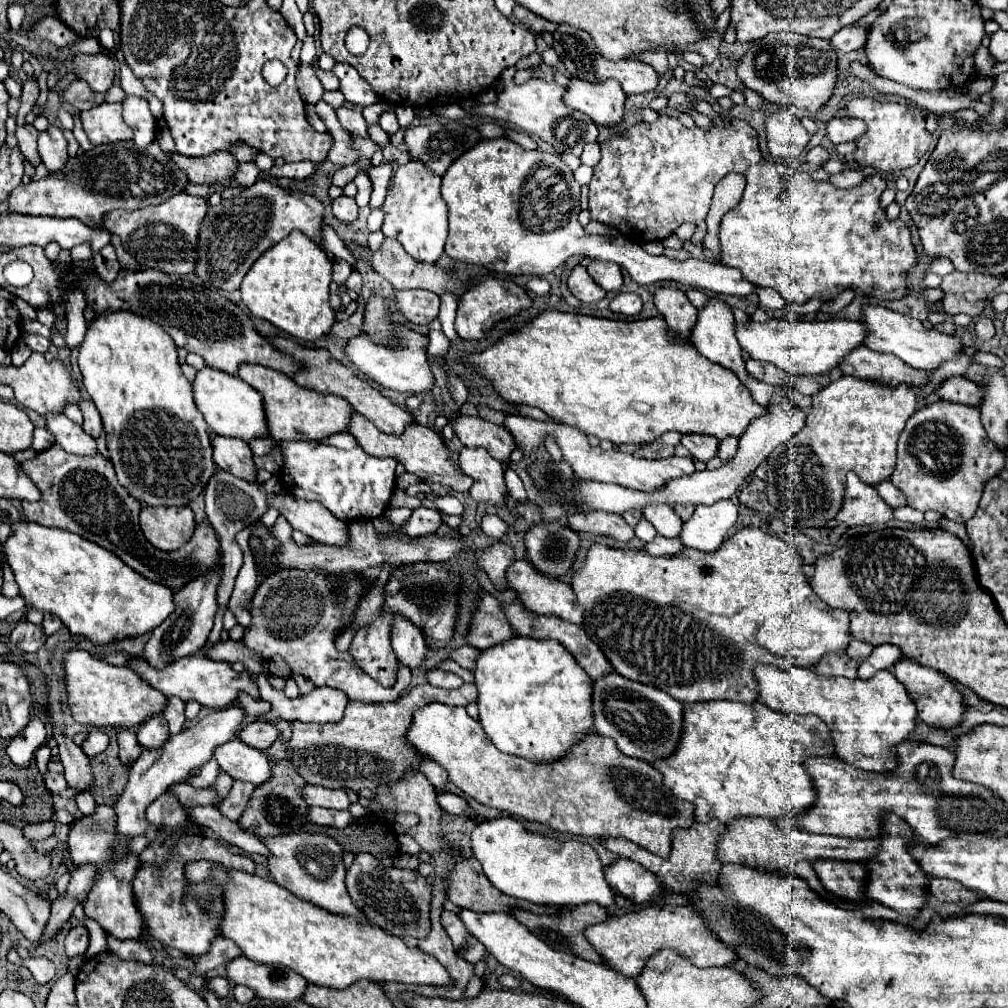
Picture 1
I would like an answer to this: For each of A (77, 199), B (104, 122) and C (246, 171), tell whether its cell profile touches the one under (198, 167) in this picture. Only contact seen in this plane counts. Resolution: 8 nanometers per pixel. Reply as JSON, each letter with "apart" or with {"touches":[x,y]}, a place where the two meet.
{"A":{"touches":[179,167]},"B":"apart","C":{"touches":[235,174]}}

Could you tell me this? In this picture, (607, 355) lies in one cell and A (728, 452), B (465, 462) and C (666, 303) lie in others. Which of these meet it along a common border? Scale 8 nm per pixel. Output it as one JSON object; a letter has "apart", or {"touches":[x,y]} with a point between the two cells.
{"A":{"touches":[729,436]},"B":"apart","C":{"touches":[671,330]}}

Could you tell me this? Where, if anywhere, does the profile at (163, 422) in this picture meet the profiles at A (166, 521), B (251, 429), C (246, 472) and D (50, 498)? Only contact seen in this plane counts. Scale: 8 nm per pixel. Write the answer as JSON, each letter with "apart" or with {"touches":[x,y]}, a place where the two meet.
{"A":{"touches":[168,506]},"B":{"touches":[199,410]},"C":{"touches":[212,452]},"D":{"touches":[121,483]}}

